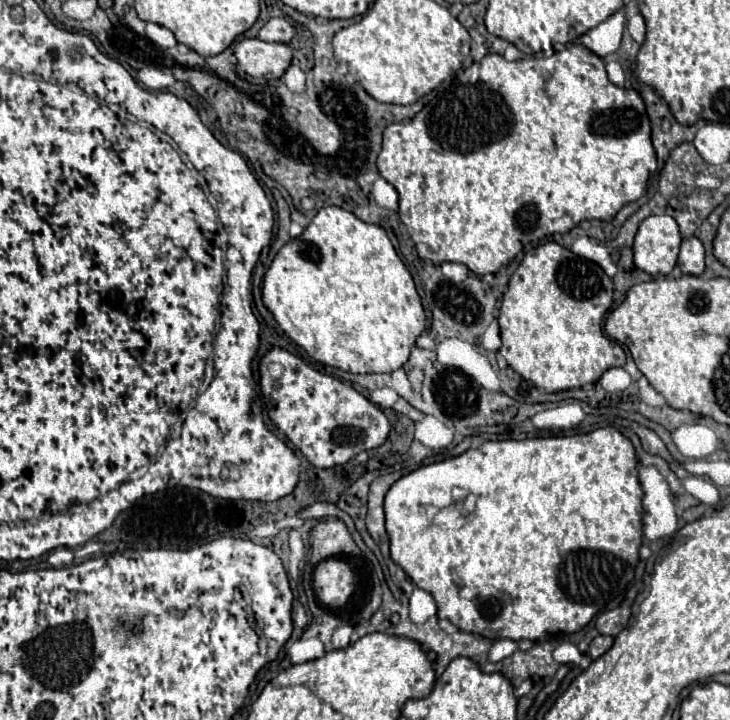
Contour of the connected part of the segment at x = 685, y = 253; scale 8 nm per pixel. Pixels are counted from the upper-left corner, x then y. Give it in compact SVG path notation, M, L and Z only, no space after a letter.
M685 238L679 252L679 268L683 274L703 274L705 270L705 248L699 238Z

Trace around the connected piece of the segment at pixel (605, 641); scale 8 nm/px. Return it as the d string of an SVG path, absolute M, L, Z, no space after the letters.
M597 636L593 642L591 642L591 646L589 646L589 656L595 660L595 658L599 658L601 654L605 654L609 648L611 648L611 644L613 644L613 638L611 636Z

